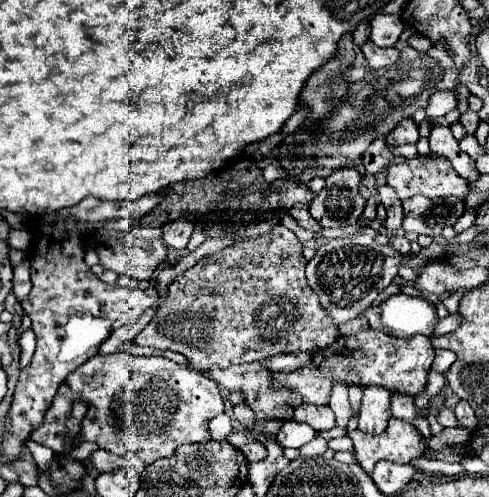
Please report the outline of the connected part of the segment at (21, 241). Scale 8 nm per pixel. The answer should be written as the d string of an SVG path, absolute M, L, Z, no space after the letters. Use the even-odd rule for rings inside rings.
M10 229L8 245L10 245L10 249L20 249L20 251L28 249L28 245L30 245L30 233L26 229L20 229L20 231L18 229Z

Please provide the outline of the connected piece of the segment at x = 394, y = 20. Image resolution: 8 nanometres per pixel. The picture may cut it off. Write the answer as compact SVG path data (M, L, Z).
M376 15L370 25L370 41L374 41L378 47L394 47L400 33L404 31L400 15Z

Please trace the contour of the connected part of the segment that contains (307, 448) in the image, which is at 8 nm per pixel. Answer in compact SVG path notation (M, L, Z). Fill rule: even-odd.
M316 435L310 443L306 443L306 445L300 447L300 453L308 455L308 457L316 457L316 455L324 455L326 449L328 449L328 441L324 437Z

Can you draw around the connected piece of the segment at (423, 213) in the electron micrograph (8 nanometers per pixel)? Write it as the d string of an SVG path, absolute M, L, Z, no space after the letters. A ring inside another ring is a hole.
M414 195L402 203L404 207L404 221L402 229L406 233L430 235L438 237L446 225L450 225L450 215L460 217L464 207L460 199L428 199L422 195Z

